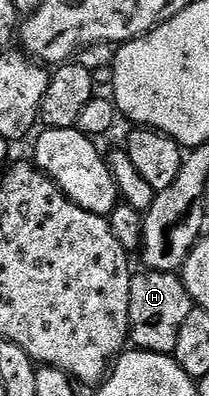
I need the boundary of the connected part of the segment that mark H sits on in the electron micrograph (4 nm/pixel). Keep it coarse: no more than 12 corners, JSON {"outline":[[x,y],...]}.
{"outline":[[178,273],[129,284],[129,342],[174,355],[193,299]]}

